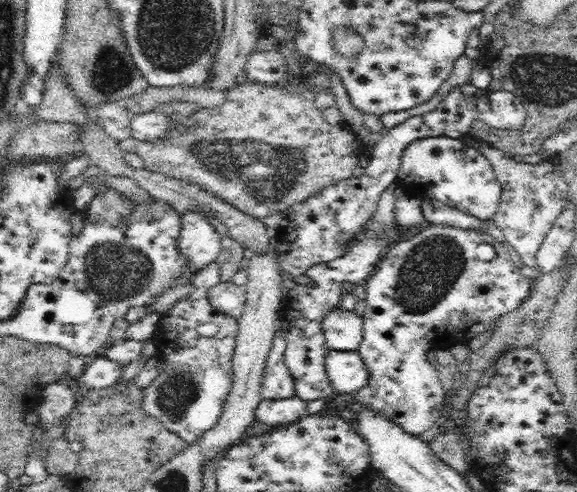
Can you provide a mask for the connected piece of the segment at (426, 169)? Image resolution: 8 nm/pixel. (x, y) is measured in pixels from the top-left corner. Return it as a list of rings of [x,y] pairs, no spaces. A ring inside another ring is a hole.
[[[461,137],[416,139],[403,151],[397,180],[405,183],[400,185],[404,194],[440,201],[481,220],[493,219],[502,191],[502,184],[486,156],[480,150],[468,147]]]

